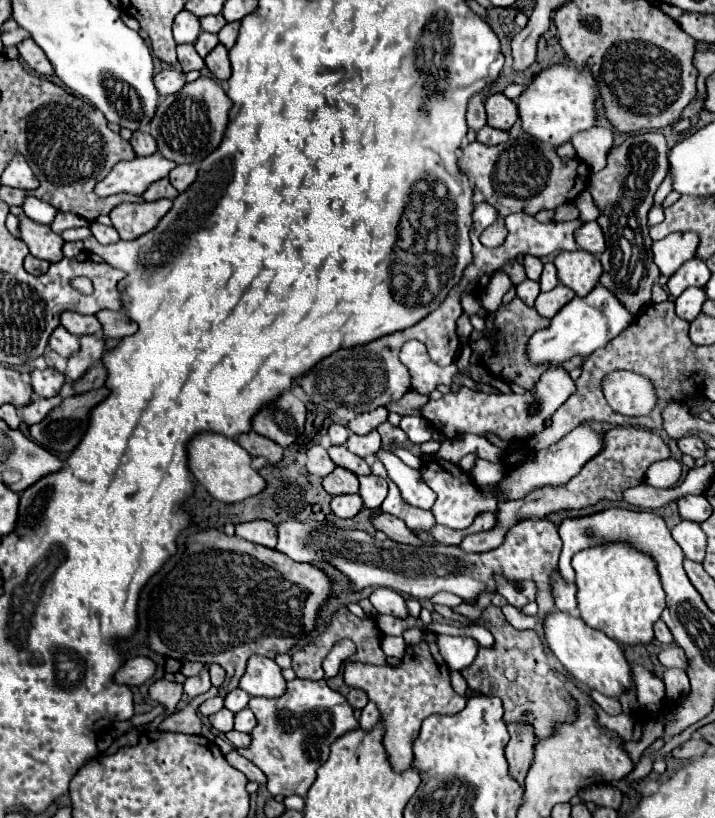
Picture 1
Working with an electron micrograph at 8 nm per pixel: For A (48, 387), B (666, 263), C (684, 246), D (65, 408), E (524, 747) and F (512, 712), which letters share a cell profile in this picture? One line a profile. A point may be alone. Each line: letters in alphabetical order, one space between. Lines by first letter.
A
B C
D
E
F

